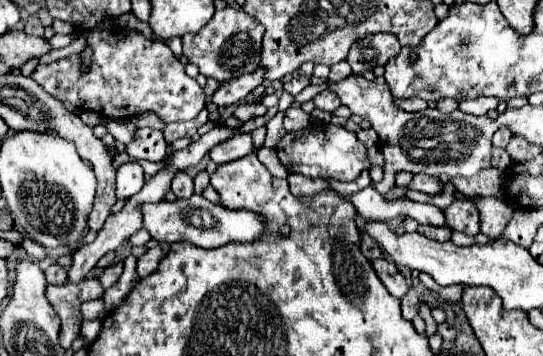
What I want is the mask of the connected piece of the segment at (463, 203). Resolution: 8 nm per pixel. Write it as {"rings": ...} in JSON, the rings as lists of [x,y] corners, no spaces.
{"rings":[[[459,198],[449,208],[445,208],[447,226],[455,232],[463,232],[467,236],[479,234],[479,212],[475,210],[471,198]]]}

